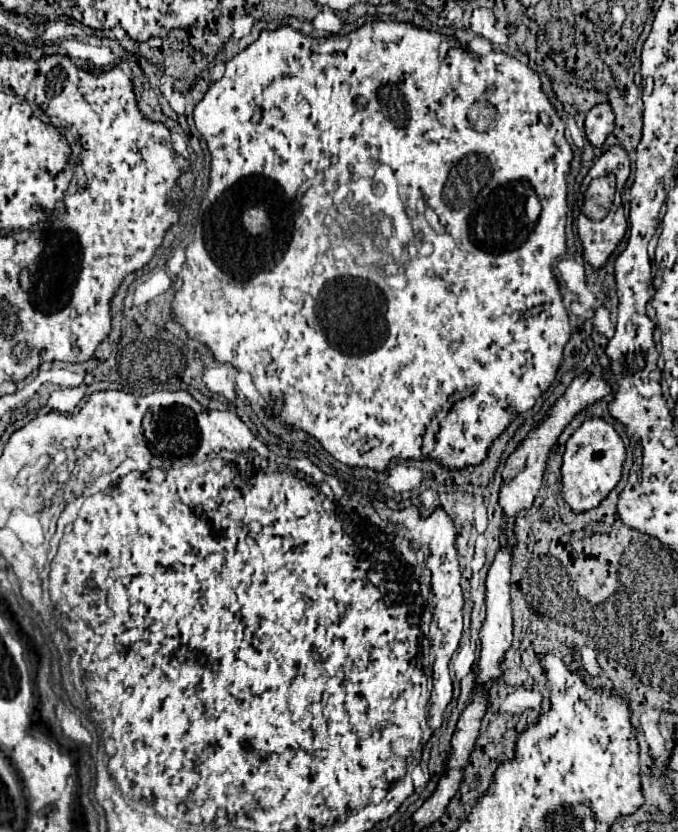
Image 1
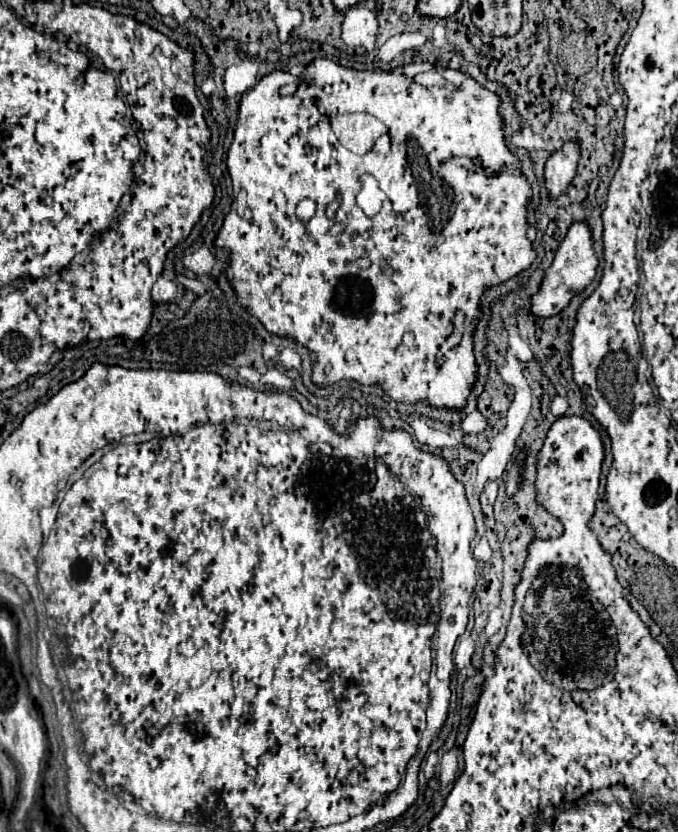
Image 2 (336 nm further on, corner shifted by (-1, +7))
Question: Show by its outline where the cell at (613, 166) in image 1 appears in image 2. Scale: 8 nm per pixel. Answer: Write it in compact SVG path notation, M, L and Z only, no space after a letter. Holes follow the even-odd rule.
M574 223L568 229L560 247L556 249L552 265L544 271L544 279L542 279L542 285L540 285L538 293L532 295L532 299L530 299L530 313L534 317L544 317L544 319L552 317L552 315L558 315L570 303L570 299L576 293L580 293L594 279L596 267L598 267L598 259L594 255L590 229L584 223Z

